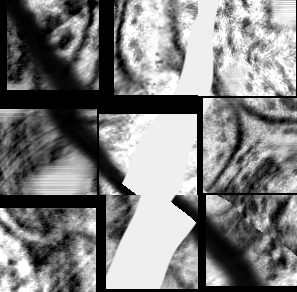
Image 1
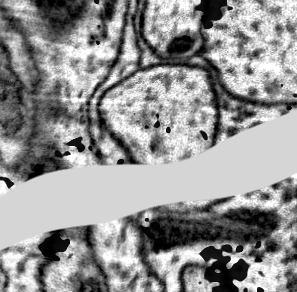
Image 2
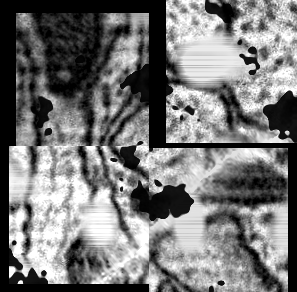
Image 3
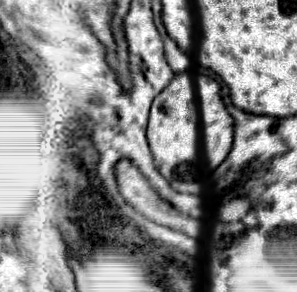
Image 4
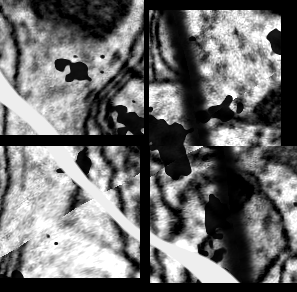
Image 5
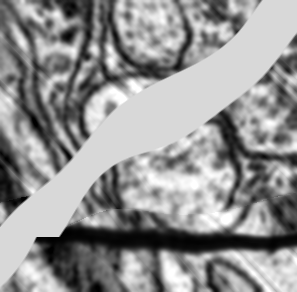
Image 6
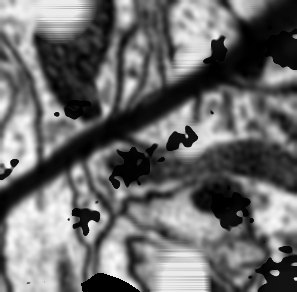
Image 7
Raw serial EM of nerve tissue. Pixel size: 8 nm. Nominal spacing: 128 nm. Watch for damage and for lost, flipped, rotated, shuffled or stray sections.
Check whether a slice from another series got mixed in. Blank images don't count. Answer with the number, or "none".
none

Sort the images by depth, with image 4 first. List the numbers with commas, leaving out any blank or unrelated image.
4, 6, 1, 2, 3, 7, 5

